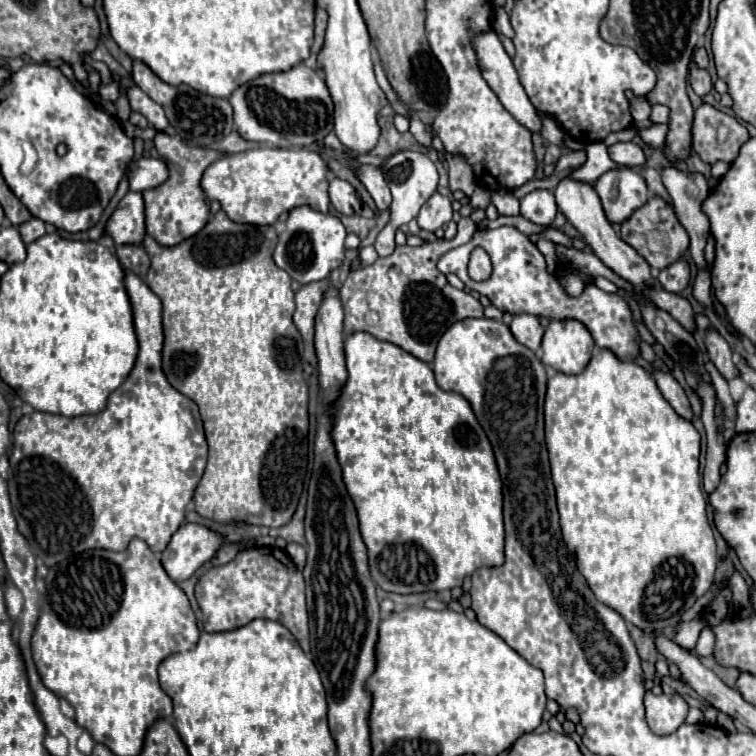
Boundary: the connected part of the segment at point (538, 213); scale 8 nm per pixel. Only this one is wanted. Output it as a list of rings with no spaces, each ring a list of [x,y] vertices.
[[[535,190],[521,200],[521,216],[537,226],[551,226],[557,214],[555,198],[549,190]]]

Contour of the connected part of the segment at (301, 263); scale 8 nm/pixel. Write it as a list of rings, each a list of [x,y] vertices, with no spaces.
[[[307,204],[295,206],[289,212],[285,232],[279,234],[279,242],[277,242],[277,248],[273,252],[273,260],[293,280],[297,280],[301,284],[317,282],[317,280],[327,278],[335,268],[339,268],[343,264],[345,238],[347,238],[345,226],[341,224],[341,220],[337,216],[333,216],[329,212],[325,214],[325,212],[313,210]]]

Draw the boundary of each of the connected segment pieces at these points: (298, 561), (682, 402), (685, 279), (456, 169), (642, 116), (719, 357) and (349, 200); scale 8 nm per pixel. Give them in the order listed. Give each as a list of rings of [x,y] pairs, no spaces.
[[[291,544],[291,552],[289,552],[289,556],[293,558],[295,566],[297,566],[299,570],[303,570],[303,566],[305,566],[305,548],[303,548],[301,544]]]
[[[653,366],[653,378],[655,378],[661,394],[663,394],[665,400],[677,410],[677,414],[681,414],[683,418],[691,420],[693,412],[691,412],[689,400],[687,400],[687,396],[685,396],[685,390],[679,386],[679,382],[677,382],[669,372],[663,372],[661,368],[655,368],[655,366]]]
[[[679,258],[671,266],[663,268],[657,280],[663,286],[663,290],[667,290],[667,292],[675,292],[677,294],[677,292],[685,290],[687,284],[689,284],[689,264],[687,264],[687,260]]]
[[[445,152],[447,156],[447,172],[449,172],[449,190],[455,192],[455,190],[463,190],[467,196],[473,194],[477,182],[473,178],[473,170],[469,168],[469,164],[461,158],[461,156],[455,156],[455,154],[449,154]]]
[[[629,96],[629,100],[633,102],[633,106],[631,106],[631,114],[633,114],[633,120],[635,120],[635,126],[637,126],[639,130],[653,126],[653,122],[651,122],[651,106],[649,106],[649,102],[647,102],[645,98],[635,98],[635,96]]]
[[[709,330],[707,332],[707,338],[705,338],[705,346],[707,346],[707,356],[709,360],[715,364],[715,368],[719,370],[719,374],[725,378],[725,380],[735,380],[739,378],[739,368],[735,366],[733,362],[733,352],[729,348],[729,344],[715,332],[715,330]]]
[[[331,178],[329,198],[331,198],[331,206],[337,212],[341,212],[345,216],[361,214],[363,200],[361,200],[361,196],[355,192],[355,188],[349,182],[345,182],[341,178]]]

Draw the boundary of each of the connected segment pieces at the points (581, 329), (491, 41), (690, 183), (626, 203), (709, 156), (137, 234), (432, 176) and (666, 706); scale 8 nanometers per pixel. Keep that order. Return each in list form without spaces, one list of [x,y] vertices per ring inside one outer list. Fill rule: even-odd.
[[[551,320],[541,348],[543,364],[565,374],[579,374],[591,358],[595,340],[579,320]]]
[[[491,30],[487,34],[479,34],[475,38],[475,50],[477,50],[477,58],[479,58],[479,66],[481,66],[481,74],[487,80],[487,84],[491,86],[491,90],[497,94],[497,98],[501,100],[501,104],[507,108],[507,112],[521,124],[525,126],[531,134],[541,134],[543,124],[541,124],[541,114],[535,110],[535,106],[531,104],[529,96],[525,94],[523,86],[519,84],[517,78],[517,70],[513,68],[513,62],[509,58],[509,54],[505,52],[505,48],[501,46],[497,34]]]
[[[665,166],[661,170],[661,178],[663,178],[663,184],[673,200],[673,208],[675,208],[675,214],[679,218],[679,222],[683,224],[683,228],[687,230],[689,238],[691,238],[691,244],[689,244],[689,252],[691,252],[691,258],[693,262],[697,264],[697,268],[703,268],[707,270],[707,260],[705,260],[705,244],[707,244],[707,236],[709,236],[709,218],[705,216],[703,212],[703,202],[705,198],[709,196],[709,186],[707,186],[707,180],[703,174],[699,172],[683,172],[675,166]]]
[[[613,168],[605,172],[597,180],[595,190],[607,218],[617,224],[625,222],[625,218],[629,218],[633,210],[641,208],[649,198],[645,178],[633,168]]]
[[[701,104],[693,120],[693,144],[697,144],[697,154],[703,162],[715,164],[717,160],[733,162],[739,154],[739,148],[749,140],[747,128],[737,122],[733,116],[715,110],[709,104]],[[727,126],[729,136],[725,142],[717,140],[717,128]]]
[[[127,192],[117,204],[115,212],[105,222],[105,234],[109,234],[115,244],[141,244],[145,236],[145,216],[143,216],[143,196],[141,192]]]
[[[399,150],[395,152],[385,166],[381,168],[385,182],[391,190],[393,202],[391,202],[391,220],[389,224],[379,232],[377,240],[375,240],[375,250],[379,256],[389,256],[395,250],[395,232],[401,224],[417,218],[421,206],[437,192],[437,182],[439,182],[439,174],[437,174],[437,166],[429,160],[429,156],[415,152],[415,150]]]
[[[645,694],[645,714],[647,714],[647,724],[653,734],[665,736],[675,732],[687,718],[689,706],[679,694]]]

